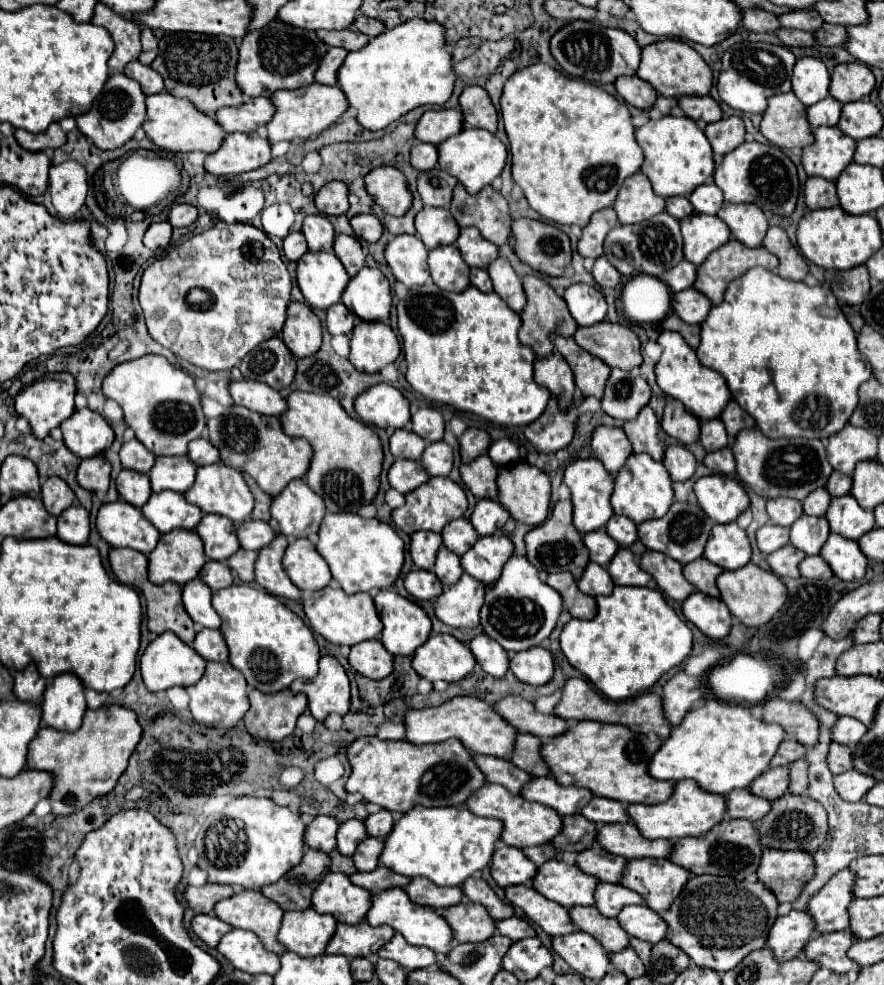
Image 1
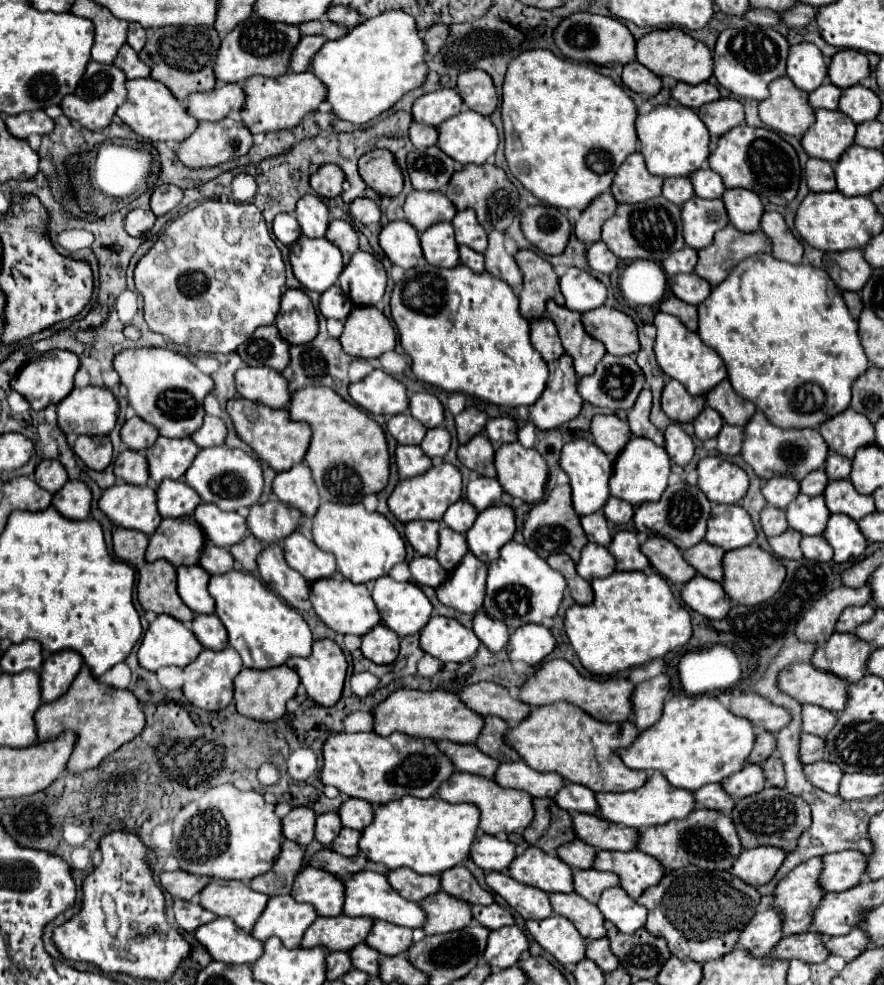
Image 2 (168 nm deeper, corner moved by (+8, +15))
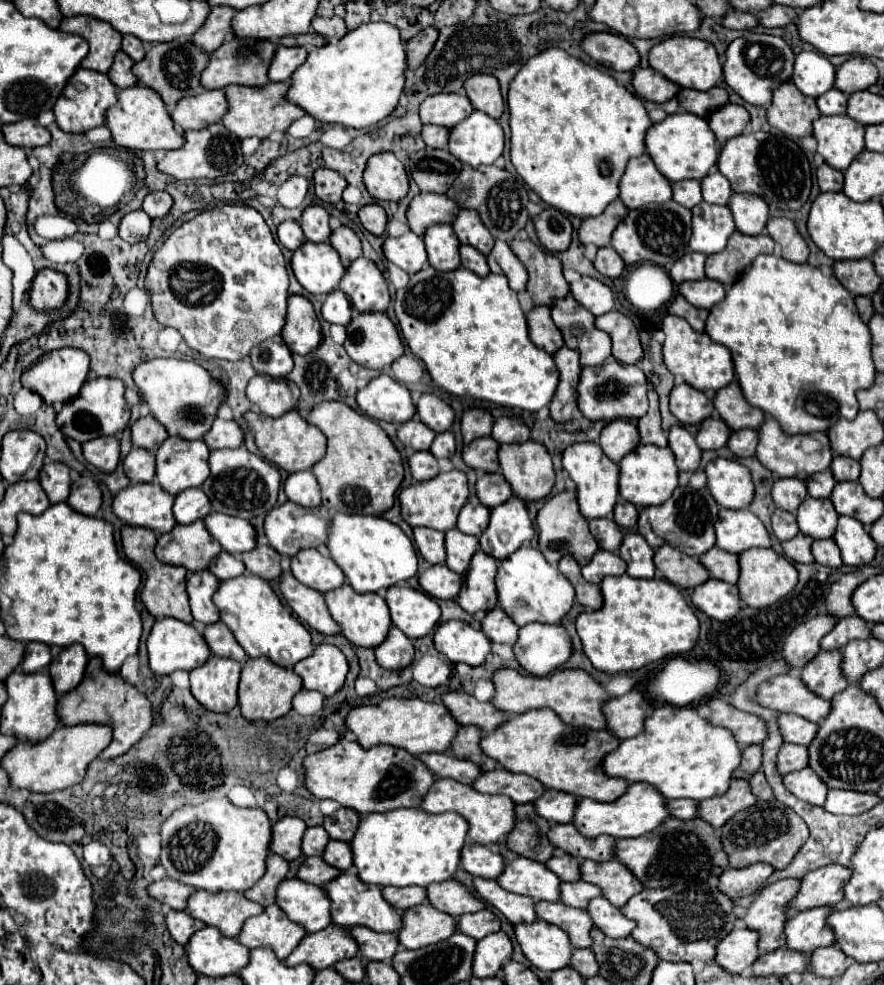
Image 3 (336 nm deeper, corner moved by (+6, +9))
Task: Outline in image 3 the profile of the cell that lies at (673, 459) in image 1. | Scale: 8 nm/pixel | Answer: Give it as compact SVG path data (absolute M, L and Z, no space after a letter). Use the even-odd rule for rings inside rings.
M674 426L668 432L668 446L676 456L676 466L678 470L690 470L694 472L700 466L700 454L702 450L698 448L694 436L684 428L684 426Z

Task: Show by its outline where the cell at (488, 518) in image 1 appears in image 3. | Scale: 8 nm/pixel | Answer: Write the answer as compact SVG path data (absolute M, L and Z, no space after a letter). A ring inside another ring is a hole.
M484 474L476 482L476 496L486 508L494 508L512 496L510 484L502 474Z

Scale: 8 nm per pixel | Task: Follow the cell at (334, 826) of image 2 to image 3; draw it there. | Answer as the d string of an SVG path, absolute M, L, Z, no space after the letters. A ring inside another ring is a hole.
M322 826L308 828L304 838L302 838L302 852L304 856L322 856L322 850L330 842L330 836Z

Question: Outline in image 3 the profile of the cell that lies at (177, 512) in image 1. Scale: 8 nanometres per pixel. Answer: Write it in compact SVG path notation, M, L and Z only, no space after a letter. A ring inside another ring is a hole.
M188 488L174 498L172 510L178 524L192 524L194 520L204 518L212 510L212 506L200 488Z

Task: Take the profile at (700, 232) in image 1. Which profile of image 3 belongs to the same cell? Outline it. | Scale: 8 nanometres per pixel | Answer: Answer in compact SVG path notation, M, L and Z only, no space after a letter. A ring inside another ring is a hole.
M700 202L692 208L690 248L702 254L722 252L728 236L736 230L728 206Z

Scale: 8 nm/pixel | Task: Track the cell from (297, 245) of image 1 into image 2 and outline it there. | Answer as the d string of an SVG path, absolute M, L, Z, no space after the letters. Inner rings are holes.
M278 214L274 218L274 224L272 224L272 232L274 236L284 242L284 244L292 244L294 240L300 238L302 230L300 230L300 224L298 220L292 216L292 214Z

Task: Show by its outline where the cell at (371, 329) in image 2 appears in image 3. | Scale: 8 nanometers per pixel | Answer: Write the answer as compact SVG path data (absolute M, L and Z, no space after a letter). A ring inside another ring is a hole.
M366 312L366 314L356 314L352 318L352 322L346 326L348 330L348 338L344 342L344 348L348 352L348 356L366 366L366 368L374 368L380 370L384 366L390 366L396 358L400 358L404 354L404 346L400 340L400 334L394 326L394 322L384 314L384 312Z

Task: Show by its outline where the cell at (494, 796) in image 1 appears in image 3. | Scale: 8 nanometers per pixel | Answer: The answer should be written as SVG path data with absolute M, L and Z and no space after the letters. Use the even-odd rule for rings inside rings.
M438 778L434 782L434 786L428 790L428 794L424 796L422 802L422 810L430 812L430 814L440 814L440 812L458 812L466 818L466 822L470 824L468 828L468 836L478 842L478 844L496 844L500 840L506 838L506 834L510 834L510 830L514 830L514 802L510 802L510 798L506 796L498 796L498 794L482 794L478 790L474 790L468 784L462 782L454 782L452 778Z

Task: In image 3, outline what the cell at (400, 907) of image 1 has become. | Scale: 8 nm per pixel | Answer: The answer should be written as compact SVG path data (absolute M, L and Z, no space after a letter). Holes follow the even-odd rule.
M344 872L332 882L328 882L326 892L332 900L332 922L344 928L368 926L376 932L398 932L402 926L402 914L394 910L384 898L380 886L366 886L366 882L358 882L354 872Z

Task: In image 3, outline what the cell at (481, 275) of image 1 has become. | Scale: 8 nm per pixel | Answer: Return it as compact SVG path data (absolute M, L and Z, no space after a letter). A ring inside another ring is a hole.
M460 246L460 256L462 256L462 266L472 270L474 274L478 274L478 276L490 274L486 258L478 250L474 250L472 246Z

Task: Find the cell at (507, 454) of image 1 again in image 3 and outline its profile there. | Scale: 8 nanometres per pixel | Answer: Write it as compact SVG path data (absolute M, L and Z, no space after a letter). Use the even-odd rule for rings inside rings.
M502 416L494 422L492 438L498 444L514 444L514 442L526 442L530 438L528 426L520 418L508 418Z

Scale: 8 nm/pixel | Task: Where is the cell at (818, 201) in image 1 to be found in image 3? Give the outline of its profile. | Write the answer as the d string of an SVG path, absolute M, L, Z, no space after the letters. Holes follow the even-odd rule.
M828 164L818 166L816 170L816 178L818 178L818 186L822 192L840 192L844 186L844 174L842 170L836 170Z

